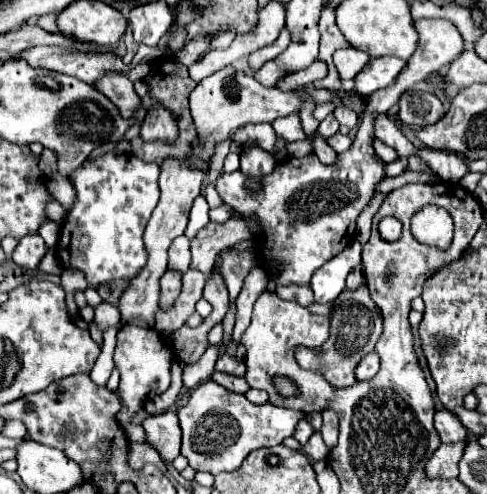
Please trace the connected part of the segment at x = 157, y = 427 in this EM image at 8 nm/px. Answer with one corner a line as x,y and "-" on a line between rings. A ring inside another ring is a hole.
174,410
148,416
142,426
148,442
162,454
162,458
172,462
176,456
180,456
180,426

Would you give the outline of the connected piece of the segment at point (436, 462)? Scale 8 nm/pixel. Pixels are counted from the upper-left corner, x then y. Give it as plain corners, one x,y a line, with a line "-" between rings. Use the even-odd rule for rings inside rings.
458,442
454,446
442,444
432,458
426,462
426,476
428,478
454,478
458,476
458,462
462,458
466,442

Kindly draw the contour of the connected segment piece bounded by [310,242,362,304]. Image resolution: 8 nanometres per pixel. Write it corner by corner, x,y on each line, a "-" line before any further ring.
354,242
342,250
342,254
334,256
322,270
314,272
314,278
310,280
310,288
314,290
314,300
318,304
330,304
336,300
336,296
344,290
344,282
348,272
360,262
362,244

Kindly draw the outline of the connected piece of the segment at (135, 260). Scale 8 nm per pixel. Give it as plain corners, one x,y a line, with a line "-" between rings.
108,152
92,162
84,162
72,172
70,182
76,188
76,204
66,214
60,232
58,256
64,268
78,268
86,274
88,286
100,286
106,280
132,278
146,264
142,242
144,228
158,202
160,165
142,162
134,154

